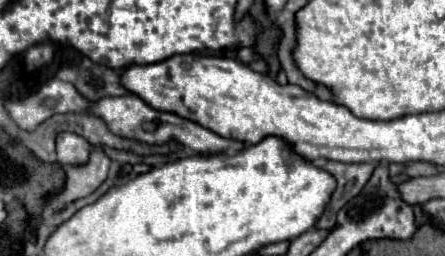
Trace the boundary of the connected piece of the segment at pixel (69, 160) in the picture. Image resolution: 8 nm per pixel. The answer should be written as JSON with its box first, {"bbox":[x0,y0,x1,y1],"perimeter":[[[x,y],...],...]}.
{"bbox":[56,132,90,166],"perimeter":[[[62,132],[56,140],[56,152],[58,152],[58,162],[62,166],[70,166],[70,164],[86,164],[86,160],[90,158],[90,144],[78,136],[78,134],[70,134],[70,132]]]}

